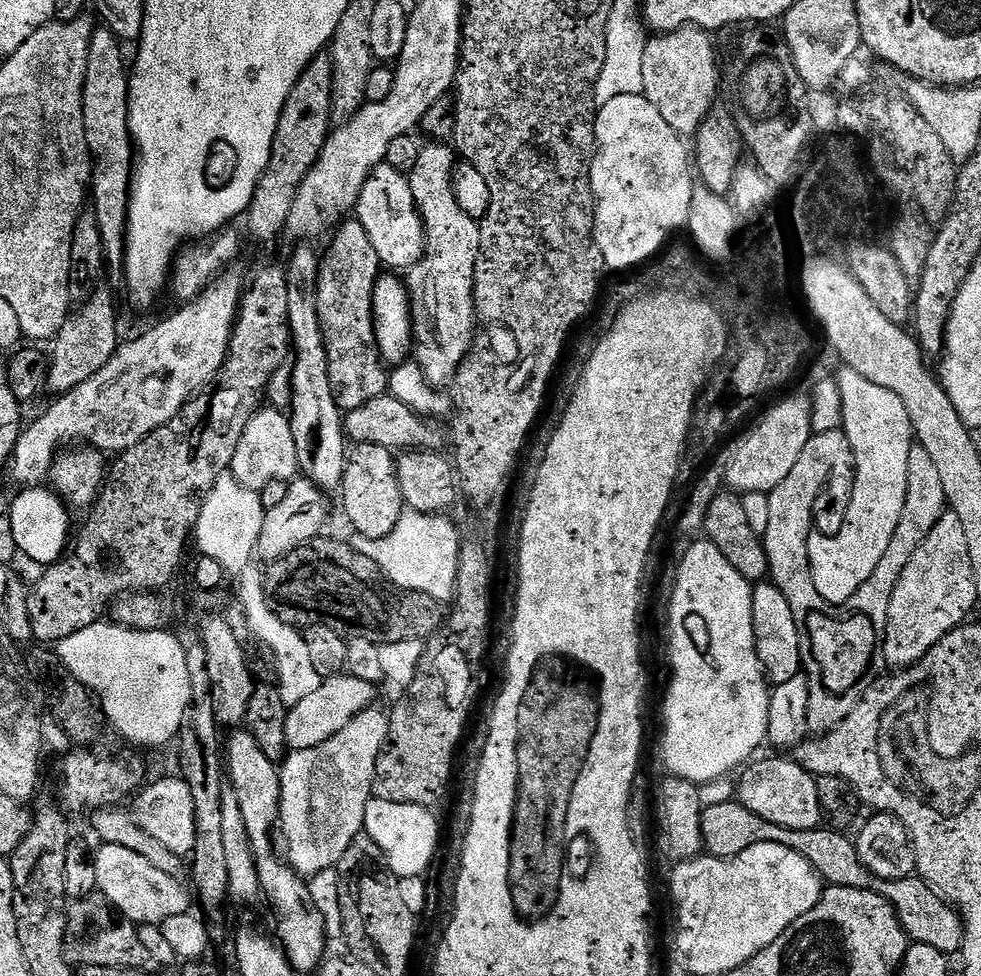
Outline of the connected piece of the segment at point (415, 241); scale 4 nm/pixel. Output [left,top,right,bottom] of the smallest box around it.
[354,163,424,269]

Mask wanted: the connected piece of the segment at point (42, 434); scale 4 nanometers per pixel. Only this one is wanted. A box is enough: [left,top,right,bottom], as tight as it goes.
[10,271,246,486]

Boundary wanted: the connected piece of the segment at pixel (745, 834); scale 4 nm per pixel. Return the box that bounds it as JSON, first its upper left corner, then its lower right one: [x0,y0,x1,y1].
[702,801,964,954]

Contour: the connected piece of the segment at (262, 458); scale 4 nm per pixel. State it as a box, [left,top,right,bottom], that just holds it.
[230,407,300,493]

